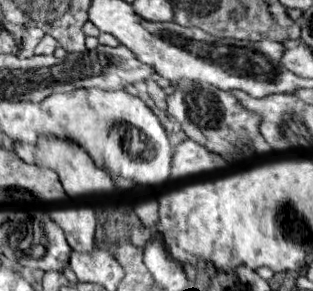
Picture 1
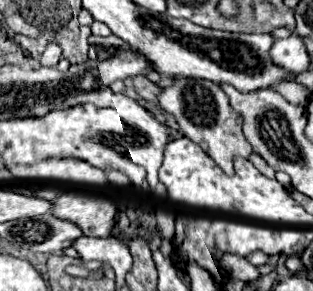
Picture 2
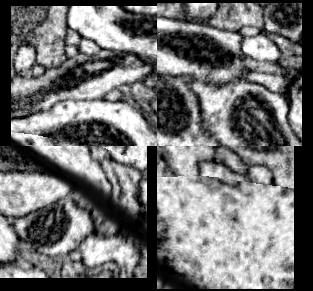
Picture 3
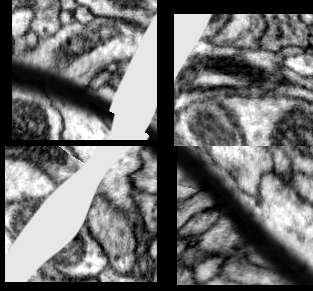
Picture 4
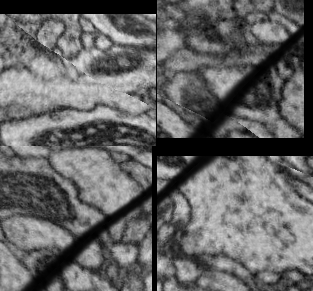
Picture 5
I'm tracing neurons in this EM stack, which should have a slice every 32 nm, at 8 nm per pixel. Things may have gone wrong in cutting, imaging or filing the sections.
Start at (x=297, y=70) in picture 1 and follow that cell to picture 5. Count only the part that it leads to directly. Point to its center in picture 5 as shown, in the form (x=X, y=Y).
(x=266, y=33)

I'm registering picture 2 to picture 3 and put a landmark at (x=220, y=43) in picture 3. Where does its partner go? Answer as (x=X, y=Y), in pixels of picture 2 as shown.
(x=246, y=46)

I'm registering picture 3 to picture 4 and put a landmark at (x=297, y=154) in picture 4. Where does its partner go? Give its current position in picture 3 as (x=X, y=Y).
(x=241, y=147)

